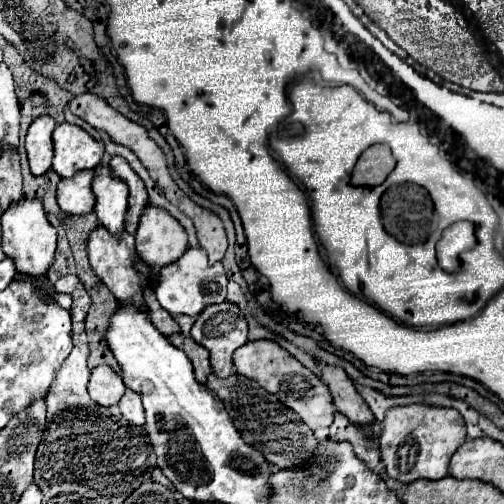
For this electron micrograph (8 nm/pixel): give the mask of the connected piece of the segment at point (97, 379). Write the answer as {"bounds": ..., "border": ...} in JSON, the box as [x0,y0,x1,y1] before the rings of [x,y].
{"bounds":[89,366,125,406],"border":[[[97,366],[89,378],[89,394],[99,406],[113,406],[121,400],[125,384],[109,366]]]}

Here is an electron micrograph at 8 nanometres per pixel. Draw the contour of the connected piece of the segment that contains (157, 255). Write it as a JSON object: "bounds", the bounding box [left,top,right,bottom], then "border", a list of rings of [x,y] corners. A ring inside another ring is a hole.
{"bounds":[135,208,187,268],"border":[[[145,208],[135,240],[139,258],[151,268],[173,264],[187,250],[185,230],[169,212],[161,212],[161,208]]]}

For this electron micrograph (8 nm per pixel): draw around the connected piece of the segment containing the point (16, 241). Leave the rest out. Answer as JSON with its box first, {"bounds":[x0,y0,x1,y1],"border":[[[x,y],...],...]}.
{"bounds":[3,198,57,278],"border":[[[23,198],[21,202],[11,204],[9,210],[3,214],[3,252],[7,258],[15,262],[19,274],[31,278],[43,278],[53,264],[55,242],[57,242],[57,232],[49,224],[41,200]]]}

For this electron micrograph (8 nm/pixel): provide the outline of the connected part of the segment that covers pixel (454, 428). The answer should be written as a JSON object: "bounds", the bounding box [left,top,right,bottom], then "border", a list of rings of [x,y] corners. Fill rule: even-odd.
{"bounds":[379,404,465,484],"border":[[[423,404],[391,408],[383,422],[383,432],[379,436],[381,462],[387,468],[387,474],[403,484],[415,480],[441,480],[449,474],[449,460],[453,452],[465,442],[465,422],[461,414],[453,408],[433,408]]]}

